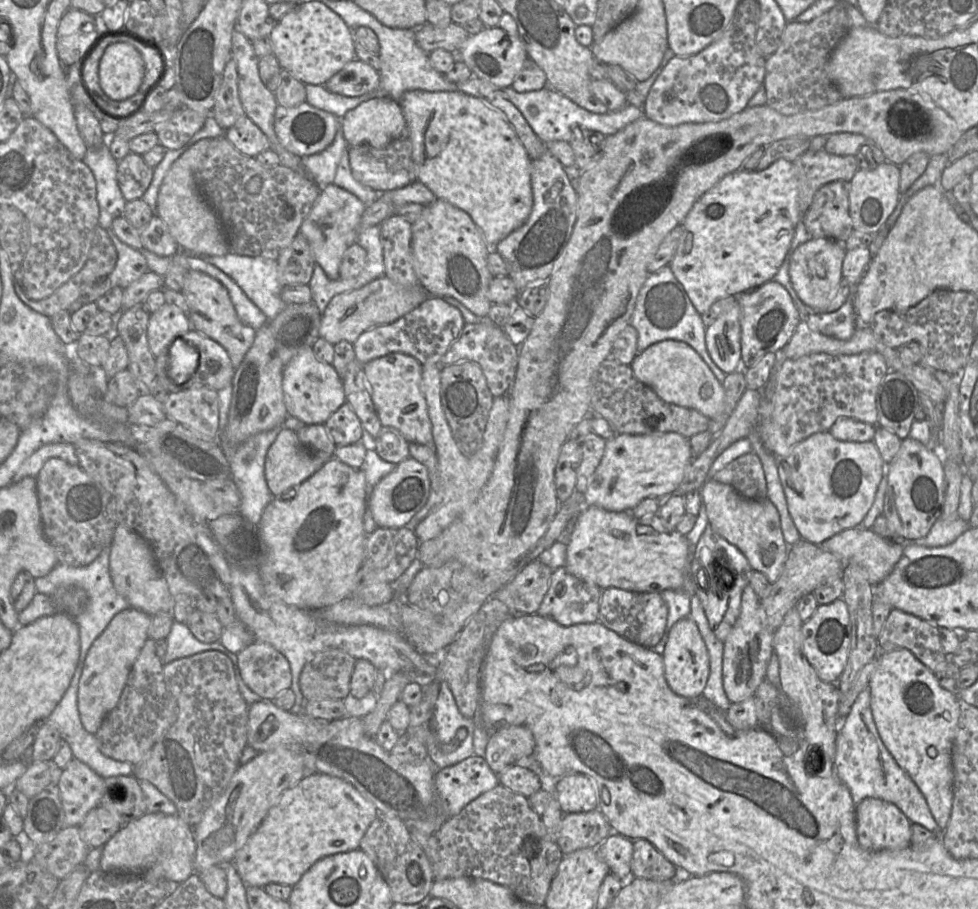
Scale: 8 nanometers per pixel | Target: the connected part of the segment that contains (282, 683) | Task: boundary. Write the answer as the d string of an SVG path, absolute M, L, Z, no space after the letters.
M253 641L237 654L241 677L262 700L273 701L292 683L288 659L272 645Z

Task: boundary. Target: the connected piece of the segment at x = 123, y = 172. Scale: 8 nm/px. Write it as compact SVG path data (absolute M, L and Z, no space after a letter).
M130 152L118 161L117 181L124 199L128 202L141 198L153 178L153 168L148 166L142 155Z

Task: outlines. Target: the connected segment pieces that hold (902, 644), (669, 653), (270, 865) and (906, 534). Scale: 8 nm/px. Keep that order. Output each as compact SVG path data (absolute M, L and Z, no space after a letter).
M893 608L877 636L880 652L909 650L934 674L943 671L949 656L945 654L939 628L919 617Z
M688 616L678 620L670 629L662 654L664 675L670 689L685 698L702 695L709 677L709 654L694 620Z
M314 773L282 794L255 833L238 851L233 864L246 887L264 888L274 883L293 888L318 860L337 853L357 850L364 834L378 814L373 803L361 796L350 783L337 777Z
M907 437L893 460L887 464L887 488L883 515L889 528L903 541L924 538L941 517L944 503L944 468L937 454L919 441Z

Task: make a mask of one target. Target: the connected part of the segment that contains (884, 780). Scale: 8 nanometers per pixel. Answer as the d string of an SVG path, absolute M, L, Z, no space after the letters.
M866 687L858 694L848 715L839 725L834 759L836 777L849 789L855 805L866 798L884 800L896 805L912 824L919 824L939 834L924 795L882 742L873 719L870 700L870 688Z

